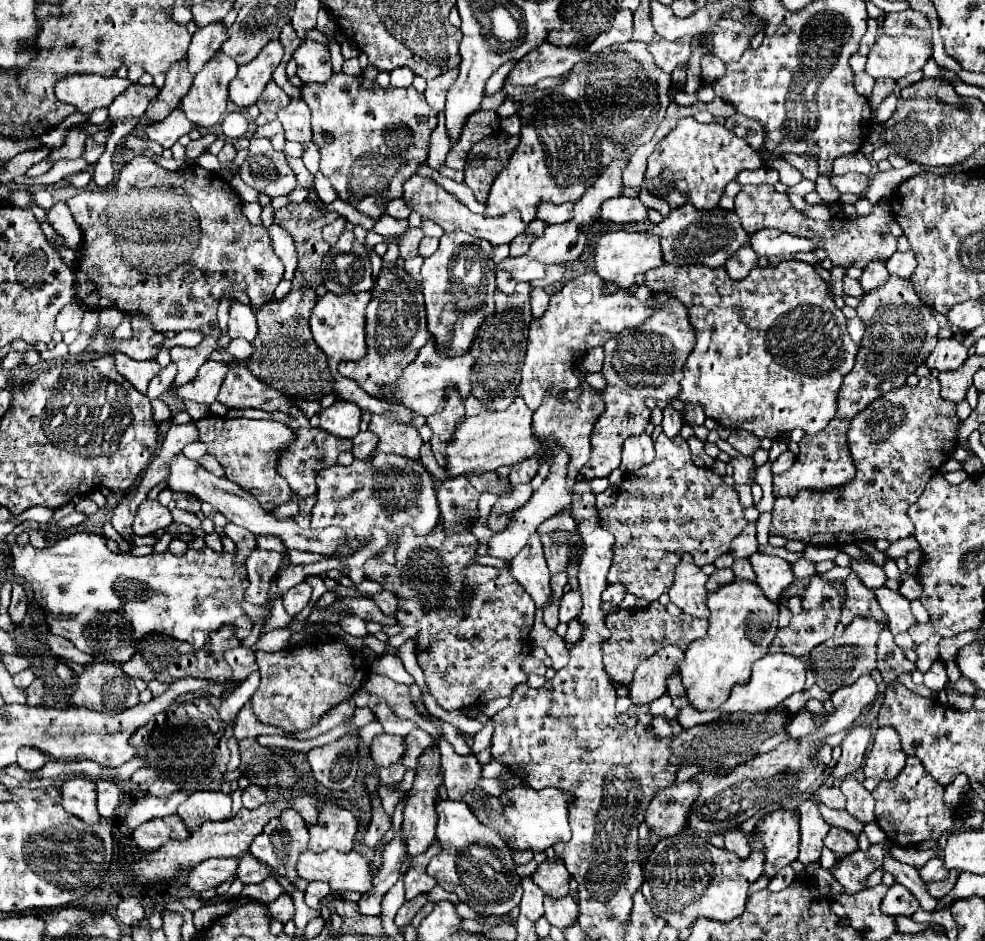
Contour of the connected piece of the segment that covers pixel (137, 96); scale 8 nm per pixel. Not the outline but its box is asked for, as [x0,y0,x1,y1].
[110,84,158,118]

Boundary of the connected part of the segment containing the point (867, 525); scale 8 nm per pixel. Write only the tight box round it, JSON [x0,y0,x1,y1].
[770,376,958,550]

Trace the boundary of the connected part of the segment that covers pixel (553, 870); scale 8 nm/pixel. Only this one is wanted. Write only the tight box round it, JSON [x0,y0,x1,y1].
[532,860,570,898]

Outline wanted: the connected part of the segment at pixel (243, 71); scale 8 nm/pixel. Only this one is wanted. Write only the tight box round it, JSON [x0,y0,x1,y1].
[230,40,284,108]

